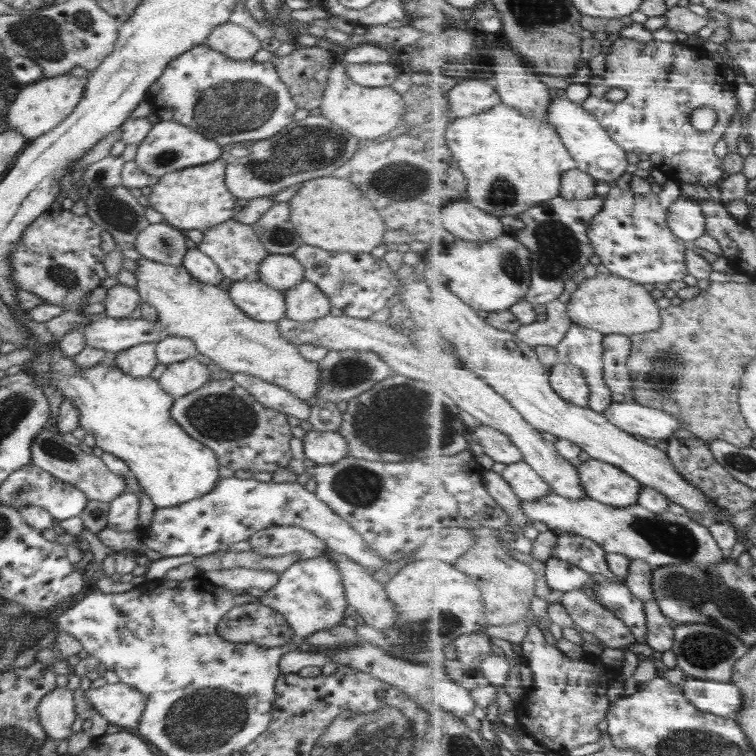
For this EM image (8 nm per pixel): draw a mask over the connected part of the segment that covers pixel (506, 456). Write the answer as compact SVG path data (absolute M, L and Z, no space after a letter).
M482 423L482 426L474 429L474 434L484 451L494 461L510 465L525 460L522 449L507 434L496 430L494 426Z

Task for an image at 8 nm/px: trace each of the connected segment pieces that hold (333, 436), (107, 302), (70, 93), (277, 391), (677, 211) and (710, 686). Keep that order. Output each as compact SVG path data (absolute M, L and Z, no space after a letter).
M338 431L306 432L302 440L304 454L315 465L334 464L348 454L348 441Z
M116 284L108 287L103 300L106 316L112 318L130 318L130 314L140 306L140 293L134 287Z
M66 73L48 79L42 78L35 83L18 87L12 94L10 112L6 118L7 130L17 130L27 140L38 139L72 114L83 100L86 84L88 84L88 75L76 77Z
M234 373L231 380L238 383L240 387L244 387L256 399L256 402L260 402L266 408L294 416L301 421L308 420L310 416L313 404L298 399L294 393L285 388L245 373Z
M688 196L680 197L672 205L668 220L671 230L688 245L693 245L708 232L702 201Z
M694 676L686 678L684 693L706 712L736 719L745 708L744 691L734 683L706 680Z

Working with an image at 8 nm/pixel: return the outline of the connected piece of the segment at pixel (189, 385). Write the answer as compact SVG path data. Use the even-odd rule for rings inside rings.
M195 358L182 360L167 367L157 382L164 392L175 398L194 392L211 380L210 370Z

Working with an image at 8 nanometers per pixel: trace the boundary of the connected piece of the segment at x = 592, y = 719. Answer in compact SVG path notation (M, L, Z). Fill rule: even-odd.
M530 628L528 637L522 645L522 657L533 671L534 691L525 695L520 710L520 724L526 727L526 734L540 739L552 751L567 753L569 750L576 750L586 744L600 742L603 732L601 724L608 718L610 711L610 698L608 698L608 686L610 680L618 680L619 672L605 666L602 660L593 656L586 656L582 660L568 657L558 646L550 646L546 642L546 636L542 634L542 628Z

